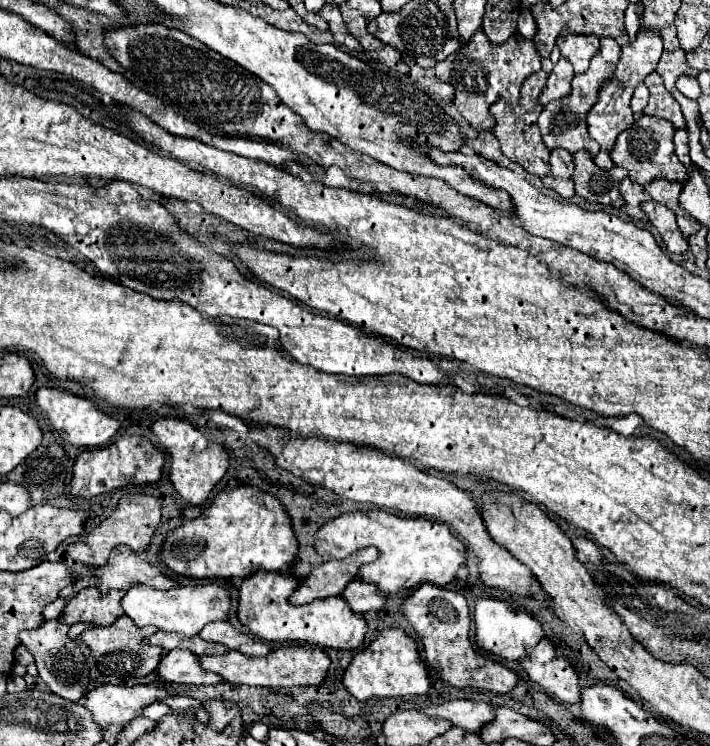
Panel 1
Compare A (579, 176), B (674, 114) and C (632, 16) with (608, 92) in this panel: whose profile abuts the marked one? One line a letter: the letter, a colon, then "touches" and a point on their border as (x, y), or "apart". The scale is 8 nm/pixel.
A: touches (600, 167)
B: touches (648, 74)
C: touches (636, 37)

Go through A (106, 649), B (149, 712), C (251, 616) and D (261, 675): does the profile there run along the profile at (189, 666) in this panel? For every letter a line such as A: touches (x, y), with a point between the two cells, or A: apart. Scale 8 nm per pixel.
A: touches (158, 661)
B: apart
C: apart
D: touches (208, 670)

